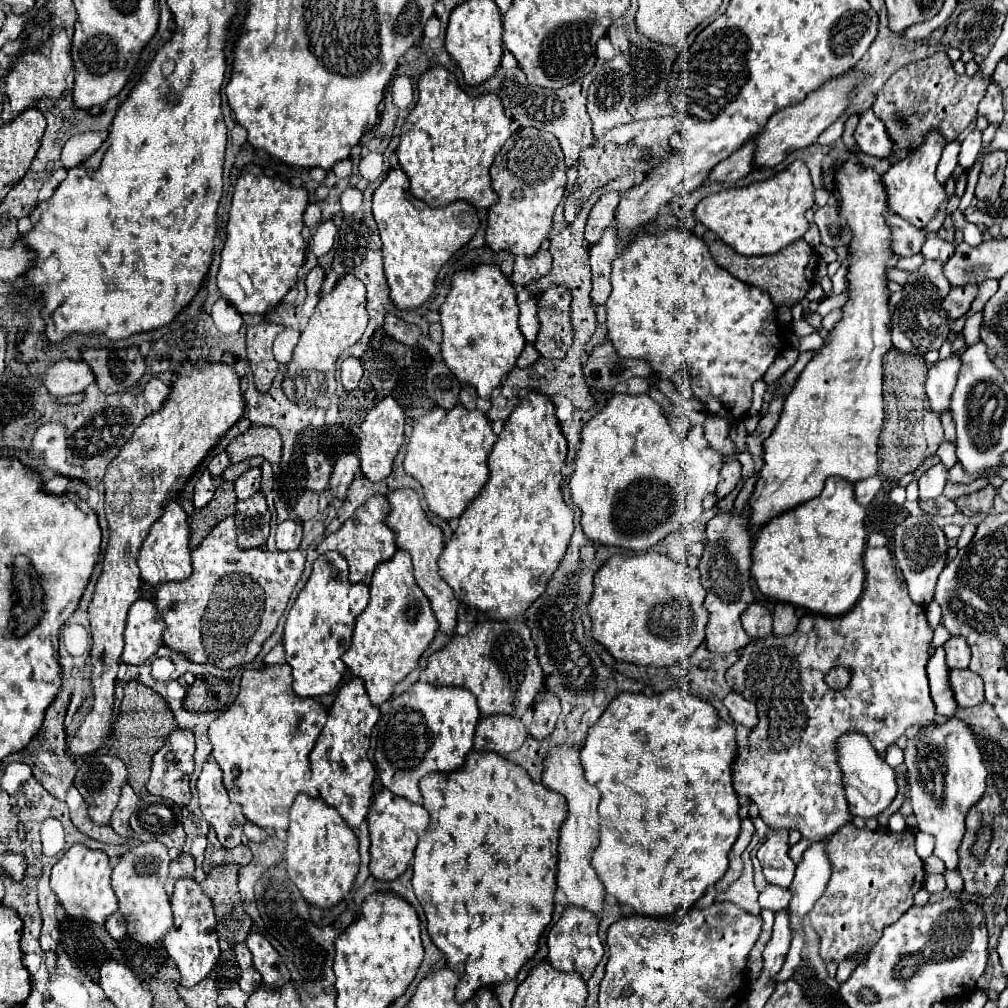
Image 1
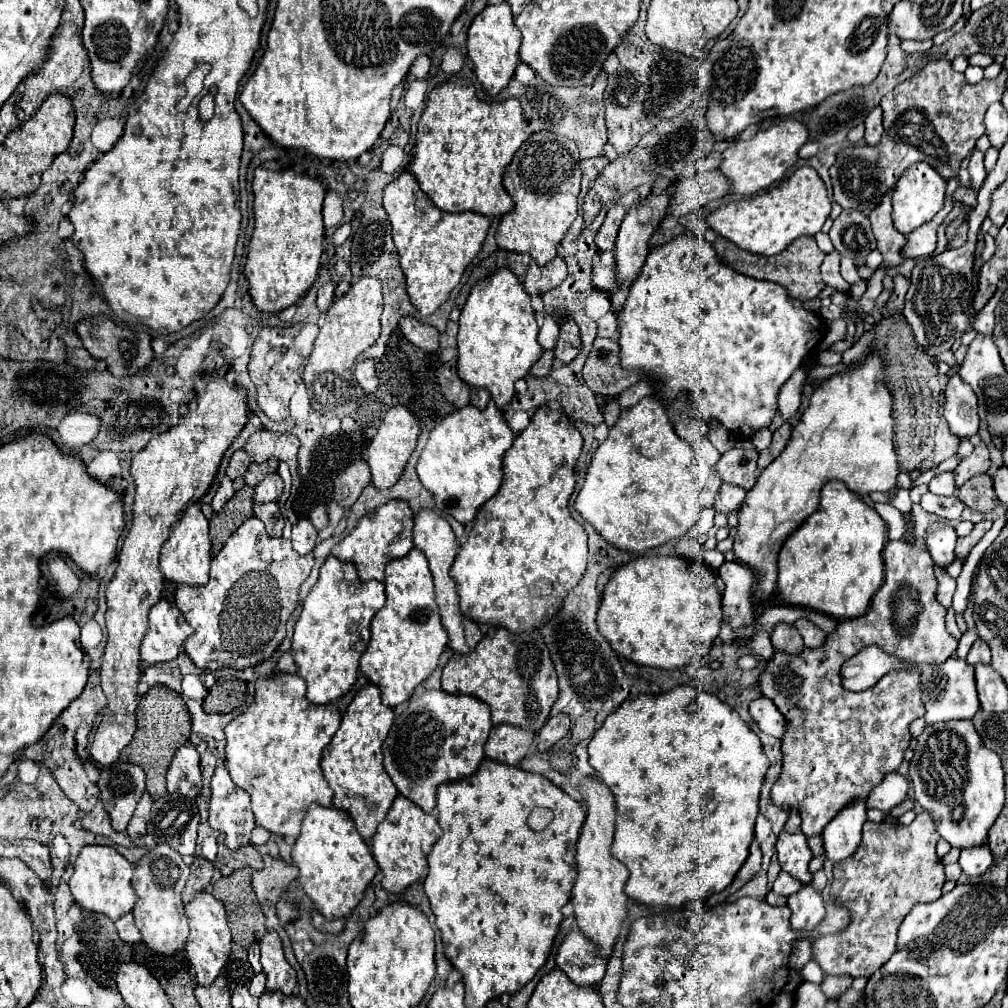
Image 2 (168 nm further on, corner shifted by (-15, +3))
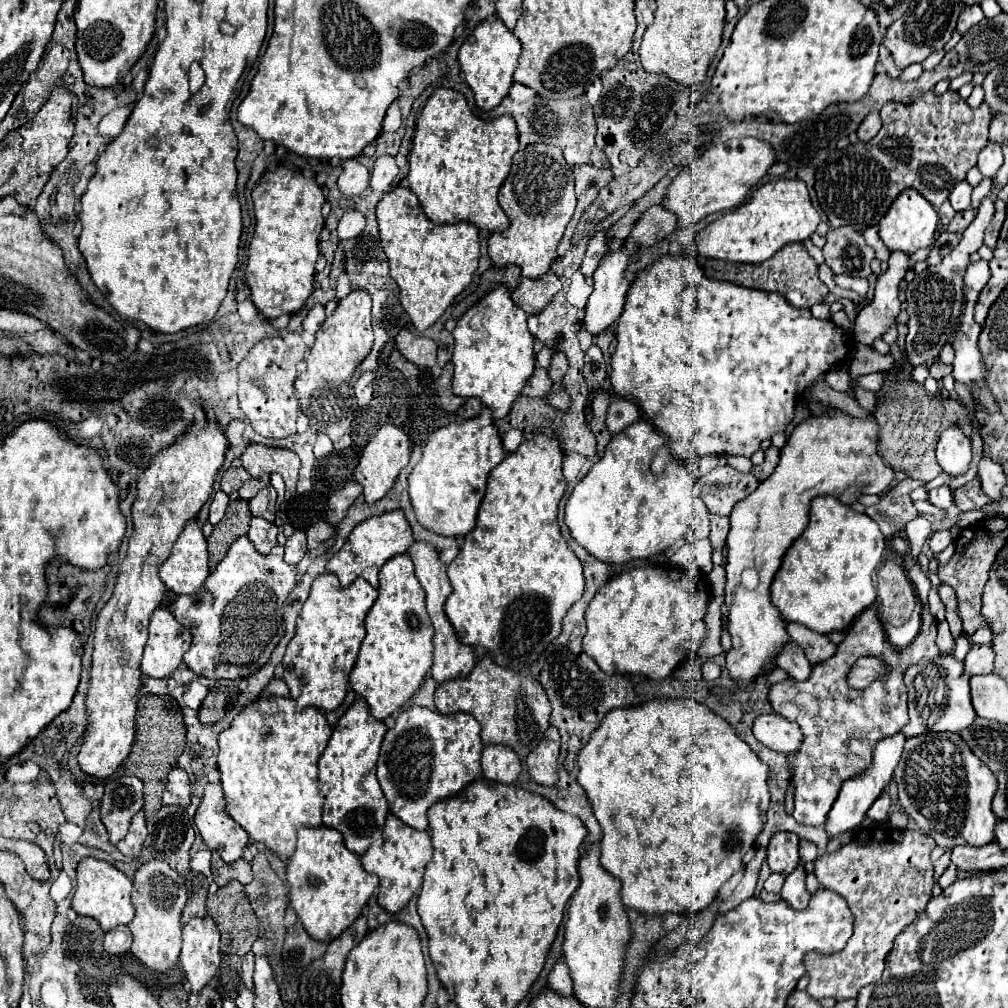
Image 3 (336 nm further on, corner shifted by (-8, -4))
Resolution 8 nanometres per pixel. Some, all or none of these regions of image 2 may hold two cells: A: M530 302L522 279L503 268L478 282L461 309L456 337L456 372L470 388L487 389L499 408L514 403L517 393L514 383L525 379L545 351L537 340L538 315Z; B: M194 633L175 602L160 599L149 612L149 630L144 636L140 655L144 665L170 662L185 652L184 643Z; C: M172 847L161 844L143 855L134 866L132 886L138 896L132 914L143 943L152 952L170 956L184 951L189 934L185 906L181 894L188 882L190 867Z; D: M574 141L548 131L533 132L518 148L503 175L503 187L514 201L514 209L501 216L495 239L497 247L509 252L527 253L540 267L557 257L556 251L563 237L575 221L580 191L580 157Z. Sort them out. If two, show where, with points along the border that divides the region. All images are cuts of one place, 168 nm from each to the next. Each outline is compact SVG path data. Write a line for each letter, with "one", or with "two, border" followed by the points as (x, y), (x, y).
A: one
B: one
C: one
D: one

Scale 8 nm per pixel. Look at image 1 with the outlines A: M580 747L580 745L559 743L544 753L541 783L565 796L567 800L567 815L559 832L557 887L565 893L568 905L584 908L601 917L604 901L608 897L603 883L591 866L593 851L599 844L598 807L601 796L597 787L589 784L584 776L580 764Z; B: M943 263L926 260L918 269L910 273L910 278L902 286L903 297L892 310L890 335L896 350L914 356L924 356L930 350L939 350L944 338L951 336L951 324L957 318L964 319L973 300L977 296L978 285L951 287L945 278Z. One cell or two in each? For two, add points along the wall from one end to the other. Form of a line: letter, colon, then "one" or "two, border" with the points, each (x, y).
A: one
B: two, border (951, 287), (941, 302), (944, 314), (950, 321)

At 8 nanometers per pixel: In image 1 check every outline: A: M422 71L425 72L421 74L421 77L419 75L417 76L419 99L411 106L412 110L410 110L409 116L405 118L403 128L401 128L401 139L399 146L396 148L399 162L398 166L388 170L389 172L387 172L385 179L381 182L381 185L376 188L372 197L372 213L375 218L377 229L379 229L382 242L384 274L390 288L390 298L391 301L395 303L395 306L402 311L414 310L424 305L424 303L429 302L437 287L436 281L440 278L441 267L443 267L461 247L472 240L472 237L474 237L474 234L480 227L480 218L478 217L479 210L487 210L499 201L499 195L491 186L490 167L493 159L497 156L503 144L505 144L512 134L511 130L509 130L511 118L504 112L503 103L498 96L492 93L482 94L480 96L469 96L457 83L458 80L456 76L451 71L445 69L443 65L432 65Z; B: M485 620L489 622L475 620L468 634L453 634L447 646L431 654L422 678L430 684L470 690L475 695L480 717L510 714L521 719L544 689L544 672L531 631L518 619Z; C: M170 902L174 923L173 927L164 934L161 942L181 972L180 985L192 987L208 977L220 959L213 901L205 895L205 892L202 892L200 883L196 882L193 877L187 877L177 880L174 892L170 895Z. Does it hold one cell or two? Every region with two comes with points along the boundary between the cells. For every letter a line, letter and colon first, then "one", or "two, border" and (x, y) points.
A: two, border (398, 166), (407, 176), (410, 192), (431, 207), (463, 199), (478, 210)
B: one
C: one

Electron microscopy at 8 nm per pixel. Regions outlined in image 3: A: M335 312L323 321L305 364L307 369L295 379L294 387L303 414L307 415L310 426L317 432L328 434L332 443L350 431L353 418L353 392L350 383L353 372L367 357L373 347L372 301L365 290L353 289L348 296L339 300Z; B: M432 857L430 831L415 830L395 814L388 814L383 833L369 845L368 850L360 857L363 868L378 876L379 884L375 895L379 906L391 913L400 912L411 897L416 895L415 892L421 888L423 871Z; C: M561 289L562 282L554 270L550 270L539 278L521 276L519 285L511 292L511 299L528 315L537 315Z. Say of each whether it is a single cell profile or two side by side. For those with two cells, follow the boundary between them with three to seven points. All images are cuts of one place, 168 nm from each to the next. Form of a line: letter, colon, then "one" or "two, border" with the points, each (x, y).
A: one
B: one
C: one

